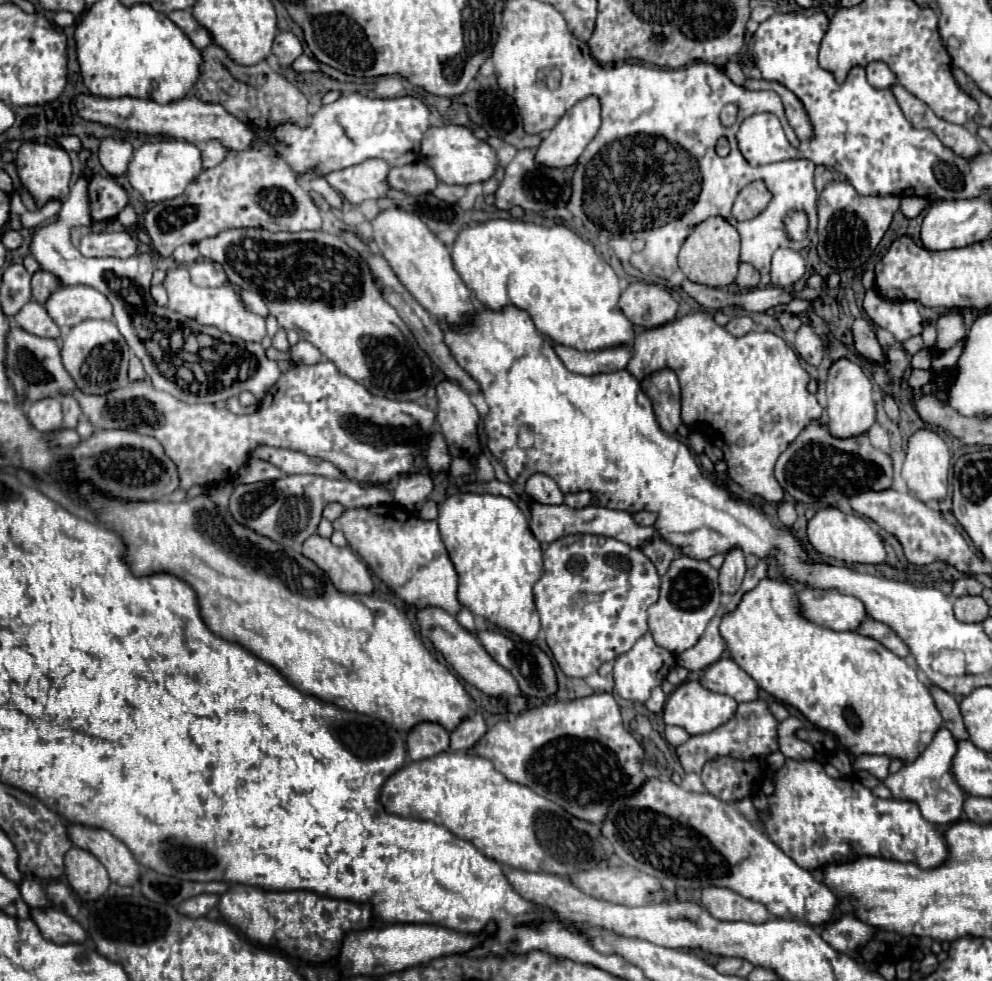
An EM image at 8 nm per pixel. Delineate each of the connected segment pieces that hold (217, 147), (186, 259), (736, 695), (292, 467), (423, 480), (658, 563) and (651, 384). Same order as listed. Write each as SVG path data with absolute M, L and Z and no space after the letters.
M208 140L204 144L204 150L202 150L202 160L204 160L204 168L212 168L212 166L218 166L228 154L228 148L224 148L222 144L218 144L218 140Z
M182 244L182 246L178 246L178 248L174 250L172 256L174 256L174 260L176 260L178 264L190 264L190 262L198 260L200 252L198 252L198 246L196 246L196 244Z
M722 658L706 668L700 676L702 686L712 692L728 694L736 702L752 702L758 698L758 684L730 658Z
M260 446L250 456L258 456L276 468L280 468L284 474L320 474L326 478L342 478L344 474L330 462L324 462L320 458L306 456L302 452L294 450L282 450L272 446Z
M404 474L396 484L396 504L412 512L418 504L426 502L432 488L432 478L428 474Z
M658 538L652 540L652 542L648 542L648 544L644 544L642 552L654 562L654 566L658 570L658 576L664 576L666 570L668 570L668 566L670 566L670 562L676 558L676 550L670 548L668 544L664 544Z
M658 370L640 382L654 406L656 420L666 434L676 434L680 420L680 386L672 370Z

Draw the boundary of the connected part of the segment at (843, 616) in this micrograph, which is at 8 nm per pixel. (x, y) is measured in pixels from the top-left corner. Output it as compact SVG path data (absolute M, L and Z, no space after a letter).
M806 588L800 592L800 604L808 620L832 630L856 630L866 618L862 600L834 588Z

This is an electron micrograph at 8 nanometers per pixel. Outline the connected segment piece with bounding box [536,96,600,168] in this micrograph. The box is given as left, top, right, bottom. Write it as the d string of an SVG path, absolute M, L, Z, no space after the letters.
M588 96L580 102L576 102L560 118L560 122L550 130L550 134L542 140L542 144L536 152L536 162L542 164L542 166L550 166L550 168L572 166L580 158L584 148L590 144L590 140L596 136L598 128L600 128L600 102L598 102L596 96Z

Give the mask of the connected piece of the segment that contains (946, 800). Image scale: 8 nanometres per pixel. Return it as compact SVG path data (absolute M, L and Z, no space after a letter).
M942 726L934 734L934 738L926 746L926 750L912 764L904 764L898 772L888 774L888 778L882 784L886 784L890 788L894 798L916 802L922 818L928 820L930 824L948 826L948 824L960 820L962 804L966 798L966 794L962 792L962 788L956 784L956 780L950 774L950 762L952 762L954 754L956 754L956 740L954 740L954 736L950 736L950 730Z

